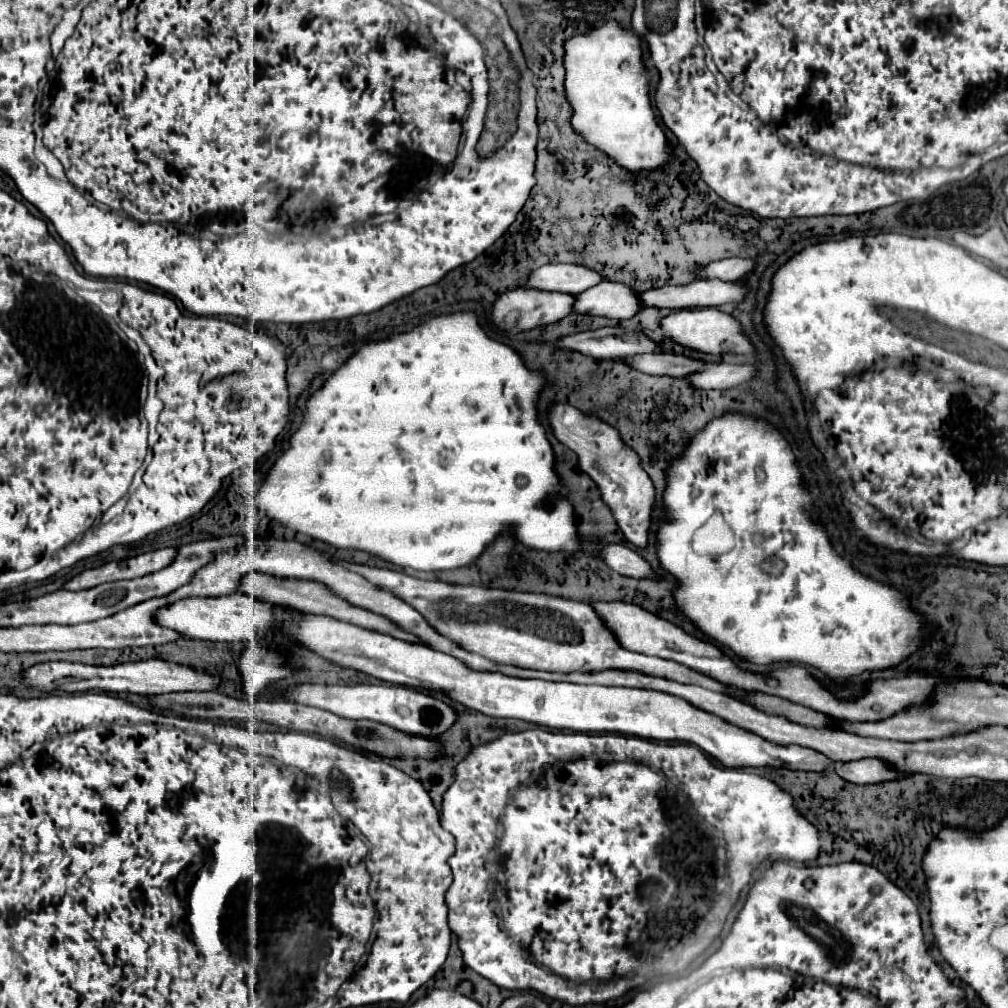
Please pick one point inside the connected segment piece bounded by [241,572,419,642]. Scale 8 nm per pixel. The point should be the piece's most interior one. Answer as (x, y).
(306, 596)

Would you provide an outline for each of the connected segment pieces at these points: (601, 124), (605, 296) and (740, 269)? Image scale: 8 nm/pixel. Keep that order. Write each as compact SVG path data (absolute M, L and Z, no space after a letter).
M609 20L585 36L567 40L565 70L565 90L573 106L571 124L575 132L583 134L589 144L607 152L631 172L653 170L669 160L671 148L649 104L647 76L635 34L623 30L615 20Z
M601 282L575 296L575 312L589 316L627 320L643 308L639 292L621 282Z
M727 258L719 262L711 262L701 270L699 278L721 278L721 280L739 280L755 270L755 260L751 258Z

